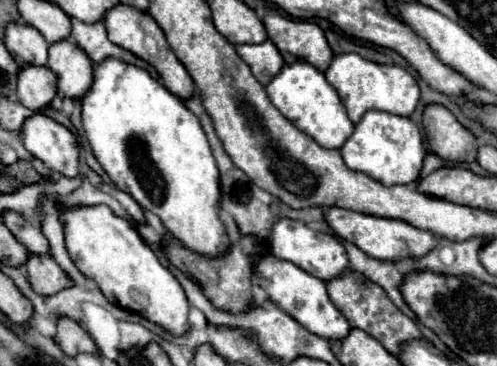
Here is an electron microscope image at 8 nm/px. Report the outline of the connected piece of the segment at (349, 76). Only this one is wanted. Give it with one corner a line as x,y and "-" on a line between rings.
340,53
332,59
330,67
326,69
328,83
338,91
348,117
352,123
360,121
360,117
370,111
388,111
394,115
410,115
420,99
420,89
416,79
400,65
380,65
360,57
358,53

